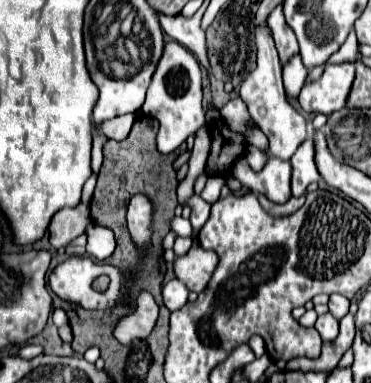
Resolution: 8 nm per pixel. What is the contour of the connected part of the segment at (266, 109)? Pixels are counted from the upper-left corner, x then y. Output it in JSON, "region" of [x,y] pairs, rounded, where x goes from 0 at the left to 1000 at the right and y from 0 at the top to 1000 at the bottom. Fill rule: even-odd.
{"region":[[[704,68],[693,78],[693,178],[650,219],[650,256],[660,261],[687,324],[725,360],[730,407],[779,418],[795,402],[801,381],[827,360],[827,319],[801,287],[790,287],[790,277],[779,272],[768,251],[752,146],[747,146],[747,131],[741,131],[741,115],[720,68]]]}

